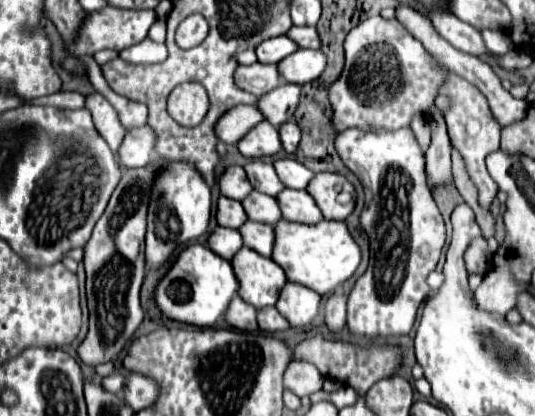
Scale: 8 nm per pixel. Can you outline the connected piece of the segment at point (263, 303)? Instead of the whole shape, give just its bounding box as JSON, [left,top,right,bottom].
[230,247,286,309]

